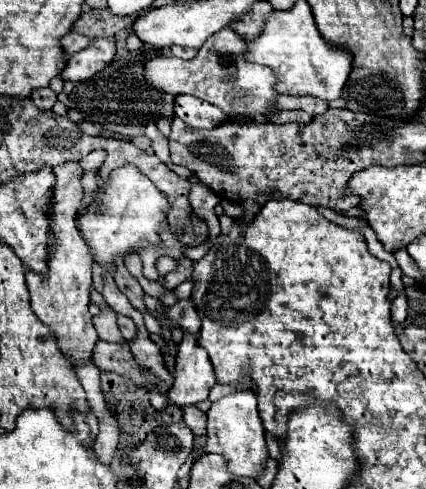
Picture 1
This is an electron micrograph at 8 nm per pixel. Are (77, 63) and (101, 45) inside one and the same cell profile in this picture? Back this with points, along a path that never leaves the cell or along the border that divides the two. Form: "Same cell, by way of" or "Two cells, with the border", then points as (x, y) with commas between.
Same cell, by way of (84, 65), (108, 53)

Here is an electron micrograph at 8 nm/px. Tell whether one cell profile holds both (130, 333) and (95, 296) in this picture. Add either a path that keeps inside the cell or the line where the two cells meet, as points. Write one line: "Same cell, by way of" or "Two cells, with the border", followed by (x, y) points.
Two cells, with the border (117, 315), (118, 328), (120, 329), (122, 336), (127, 341), (129, 341)

